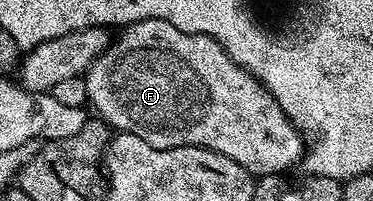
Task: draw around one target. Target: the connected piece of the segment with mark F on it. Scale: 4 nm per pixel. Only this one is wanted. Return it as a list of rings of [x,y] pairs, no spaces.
[[[142,19],[122,28],[105,53],[93,61],[85,82],[87,103],[99,110],[98,118],[116,132],[141,137],[141,141],[157,149],[204,147],[237,161],[253,177],[287,173],[304,158],[304,136],[287,120],[287,114],[266,87],[231,59],[218,41],[208,35],[185,33],[168,19]]]

